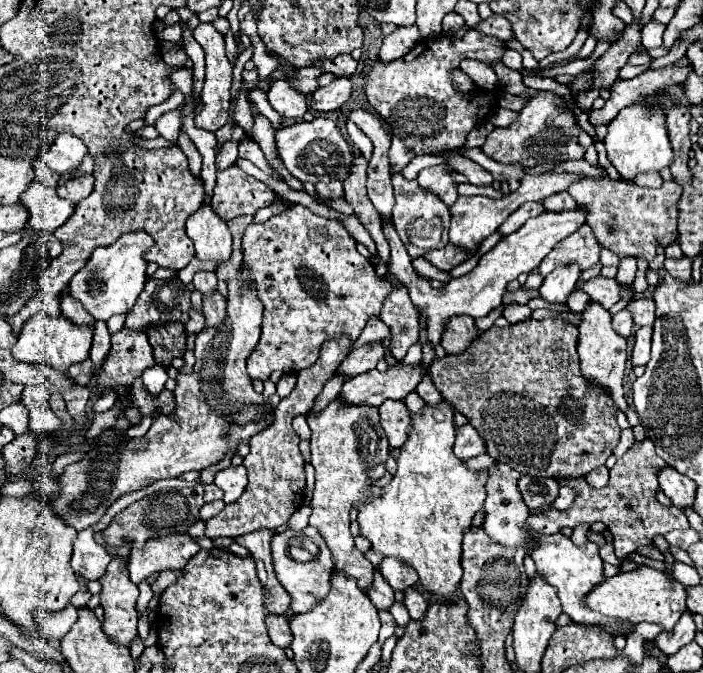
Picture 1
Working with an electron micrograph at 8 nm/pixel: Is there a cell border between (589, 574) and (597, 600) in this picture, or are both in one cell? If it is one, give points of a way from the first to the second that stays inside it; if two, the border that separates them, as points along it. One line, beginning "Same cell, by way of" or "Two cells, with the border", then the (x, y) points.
Two cells, with the border (607, 578), (607, 581), (601, 582), (601, 585), (592, 589), (592, 592), (585, 598), (585, 604), (592, 611), (598, 612), (601, 616), (608, 617)

